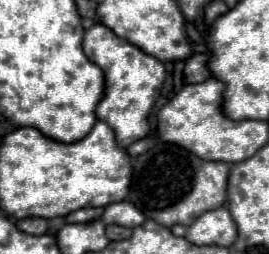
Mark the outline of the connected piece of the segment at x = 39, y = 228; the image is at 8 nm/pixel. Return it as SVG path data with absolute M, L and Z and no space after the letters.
M27 218L27 220L19 220L17 228L23 230L23 232L27 232L27 234L41 236L41 234L45 234L49 230L49 224L43 218Z

